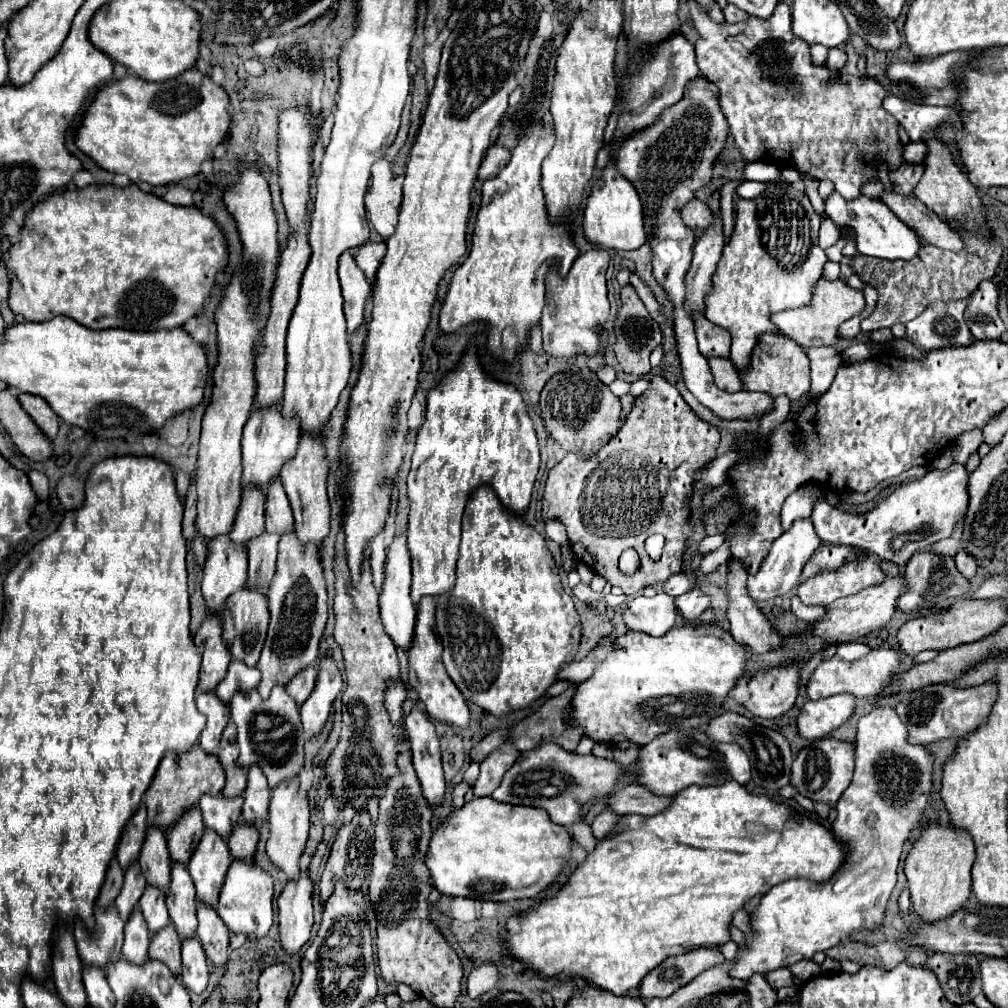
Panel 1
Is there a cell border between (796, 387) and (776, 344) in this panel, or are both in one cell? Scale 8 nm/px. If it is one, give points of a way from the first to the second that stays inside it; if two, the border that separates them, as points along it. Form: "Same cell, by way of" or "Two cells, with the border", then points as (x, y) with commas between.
Same cell, by way of (796, 356)

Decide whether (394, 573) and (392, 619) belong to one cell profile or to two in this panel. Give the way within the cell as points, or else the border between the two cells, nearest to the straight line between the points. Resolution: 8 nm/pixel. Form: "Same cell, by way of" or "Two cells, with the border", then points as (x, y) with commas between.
Same cell, by way of (392, 596)

